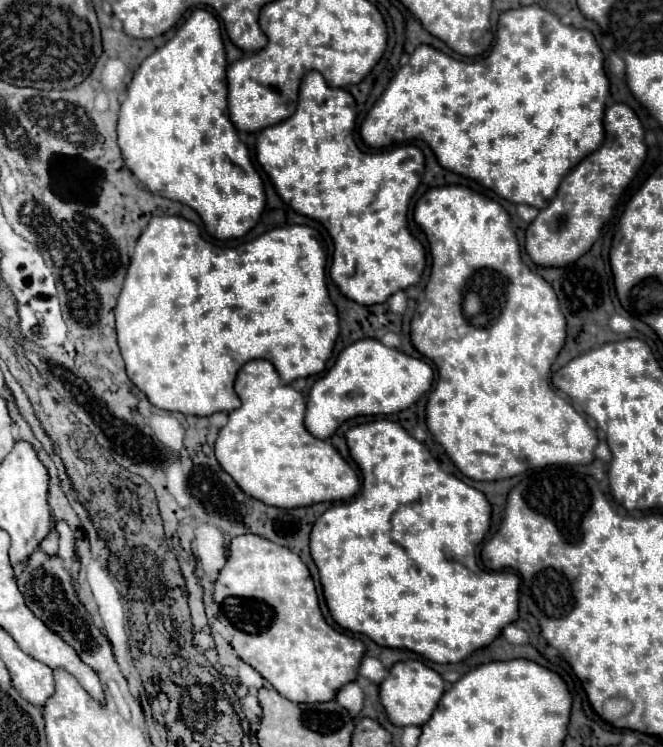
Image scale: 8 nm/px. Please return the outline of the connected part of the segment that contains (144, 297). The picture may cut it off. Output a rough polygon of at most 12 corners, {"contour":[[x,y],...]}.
{"contour":[[179,216],[139,236],[117,344],[147,400],[241,406],[269,360],[323,372],[339,334],[309,226],[235,248]]}

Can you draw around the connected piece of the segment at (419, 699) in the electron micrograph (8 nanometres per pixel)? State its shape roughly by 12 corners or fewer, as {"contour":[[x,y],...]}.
{"contour":[[419,660],[379,684],[391,724],[423,726],[445,682]]}

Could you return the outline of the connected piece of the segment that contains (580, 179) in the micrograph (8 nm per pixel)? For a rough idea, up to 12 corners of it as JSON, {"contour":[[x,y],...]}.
{"contour":[[605,110],[605,142],[559,184],[525,232],[547,268],[597,240],[645,160],[643,126]]}

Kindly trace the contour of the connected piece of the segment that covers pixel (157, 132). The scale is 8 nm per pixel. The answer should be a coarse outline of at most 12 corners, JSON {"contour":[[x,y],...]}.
{"contour":[[199,8],[143,60],[123,162],[243,236],[263,182],[229,122],[221,26]]}

